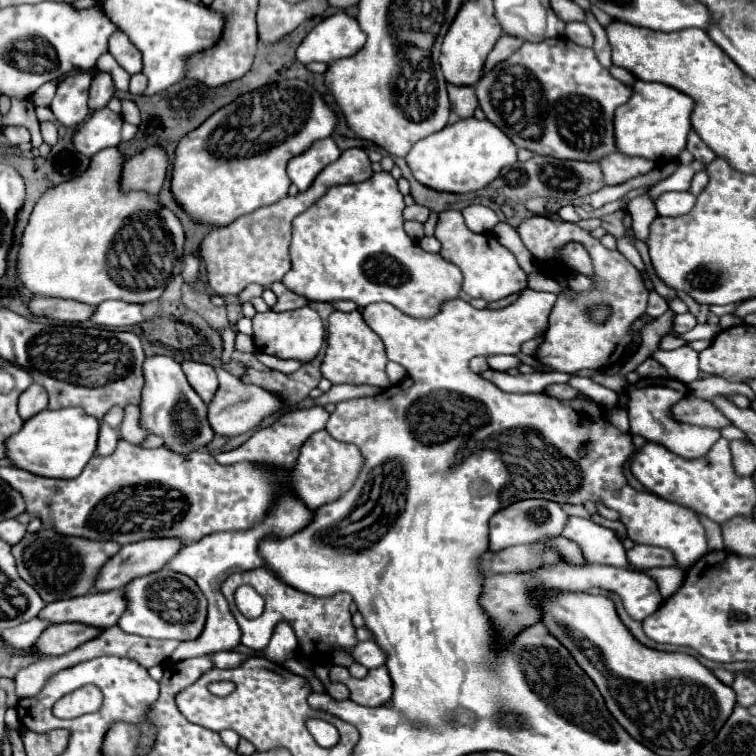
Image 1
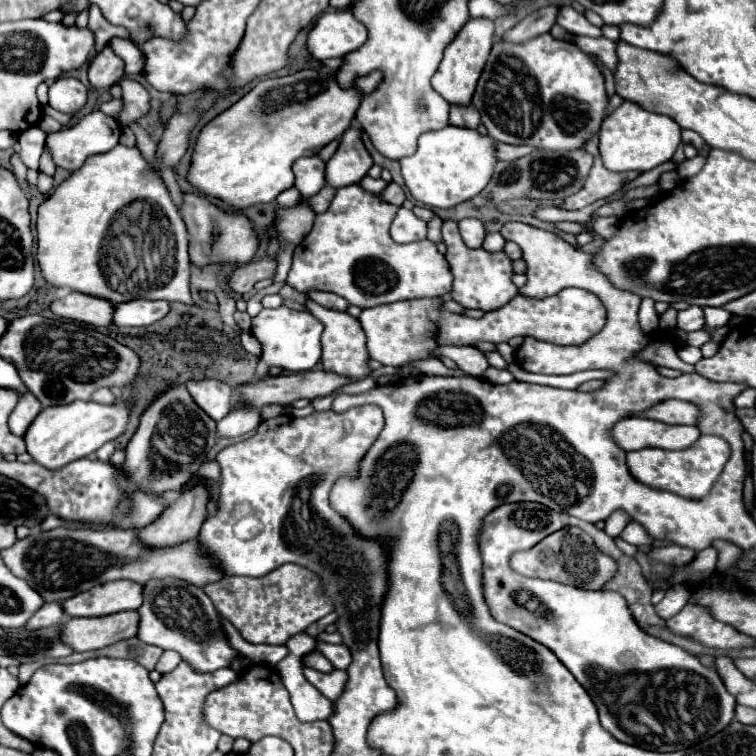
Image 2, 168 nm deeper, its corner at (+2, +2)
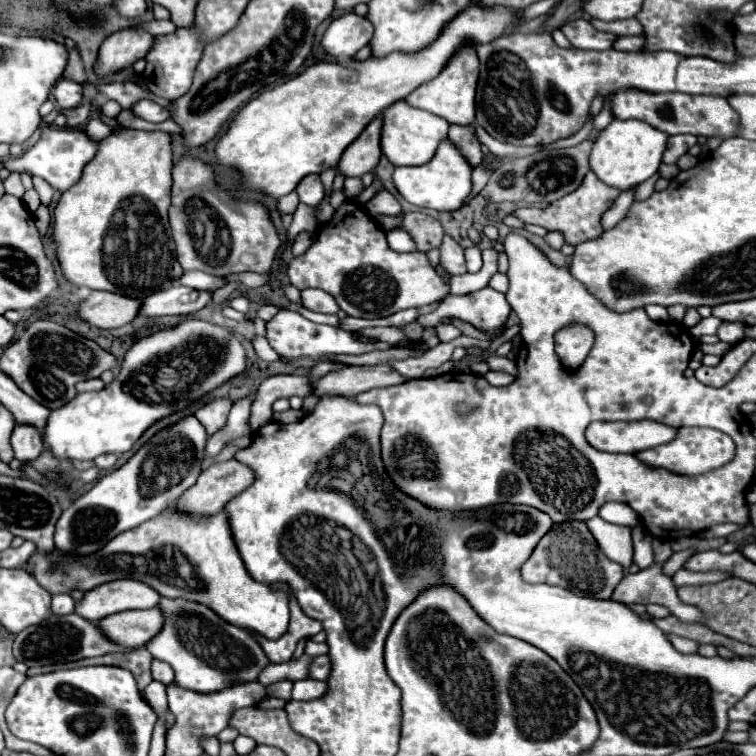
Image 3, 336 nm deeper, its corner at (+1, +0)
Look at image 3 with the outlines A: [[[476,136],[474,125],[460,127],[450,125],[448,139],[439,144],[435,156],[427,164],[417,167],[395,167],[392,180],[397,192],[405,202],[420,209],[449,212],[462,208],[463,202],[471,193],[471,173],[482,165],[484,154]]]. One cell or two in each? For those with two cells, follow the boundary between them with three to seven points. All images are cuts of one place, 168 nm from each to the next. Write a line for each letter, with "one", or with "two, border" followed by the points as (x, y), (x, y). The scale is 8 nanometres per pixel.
A: two, border (448, 138), (448, 141), (465, 158), (467, 164), (472, 169)

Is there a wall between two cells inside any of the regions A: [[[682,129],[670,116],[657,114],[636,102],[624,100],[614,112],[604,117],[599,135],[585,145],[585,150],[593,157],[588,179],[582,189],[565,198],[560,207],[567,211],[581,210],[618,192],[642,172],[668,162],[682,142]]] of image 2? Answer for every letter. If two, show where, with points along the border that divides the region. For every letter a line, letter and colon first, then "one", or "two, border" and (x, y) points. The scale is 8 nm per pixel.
A: two, border (598, 135), (599, 156), (609, 169), (614, 171), (637, 170), (640, 173)

